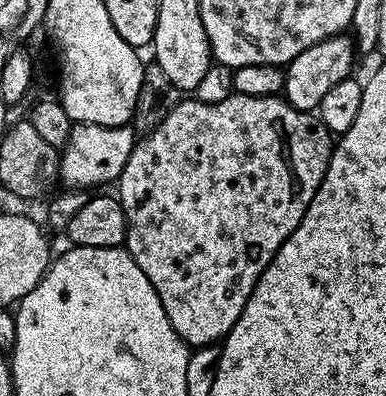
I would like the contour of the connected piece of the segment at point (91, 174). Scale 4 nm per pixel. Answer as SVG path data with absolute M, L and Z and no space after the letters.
M75 123L71 128L71 132L69 133L69 141L63 148L61 149L60 157L57 159L57 167L59 163L59 171L57 170L57 179L60 184L64 188L74 189L77 191L87 191L88 189L103 189L106 183L114 184L116 180L119 178L119 174L121 173L121 169L125 169L125 161L129 161L129 153L133 153L133 149L135 148L137 142L137 134L135 135L134 126L128 125L125 127L106 127L105 125L93 125L92 123Z

